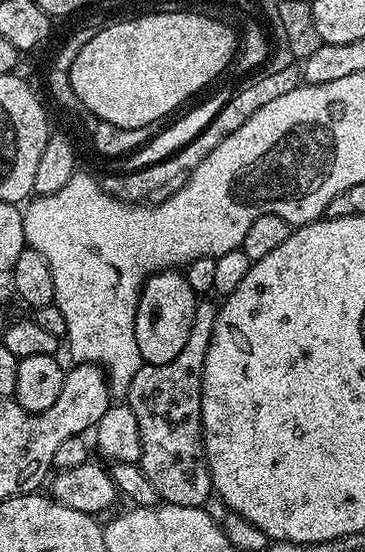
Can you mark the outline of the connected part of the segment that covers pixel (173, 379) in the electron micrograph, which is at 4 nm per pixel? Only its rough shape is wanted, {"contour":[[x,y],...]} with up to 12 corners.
{"contour":[[197,303],[178,358],[126,397],[163,503],[203,508],[202,374],[218,308]]}

